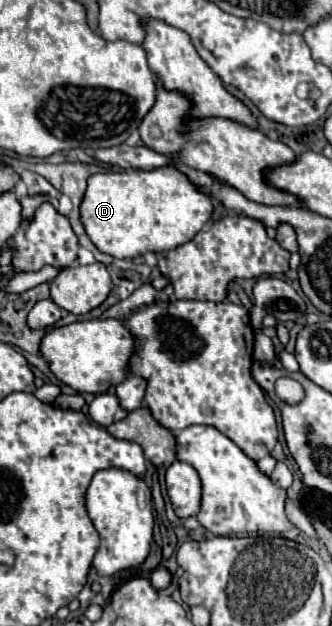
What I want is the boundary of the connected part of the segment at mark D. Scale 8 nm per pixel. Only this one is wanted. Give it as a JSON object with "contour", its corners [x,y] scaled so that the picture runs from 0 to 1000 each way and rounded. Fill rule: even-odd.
{"contour":[[[500,260],[494,267],[476,270],[386,270],[386,273],[355,273],[355,276],[295,276],[277,280],[265,289],[259,315],[241,331],[247,356],[277,382],[277,388],[319,407],[355,411],[355,414],[398,414],[416,407],[434,407],[446,401],[488,404],[500,398],[524,398],[572,379],[584,379],[633,350],[639,350],[639,315],[620,312],[596,296],[572,289],[566,280],[554,280],[524,260]]]}

